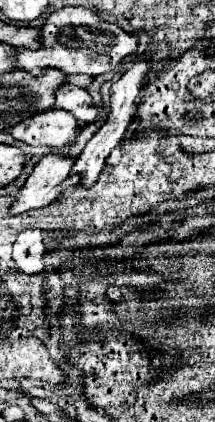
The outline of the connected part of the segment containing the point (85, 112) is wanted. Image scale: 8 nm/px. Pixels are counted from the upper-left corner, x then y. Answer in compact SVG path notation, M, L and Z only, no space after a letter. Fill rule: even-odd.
M64 85L56 93L56 107L70 111L82 125L98 121L98 107L94 105L90 93L76 85Z

